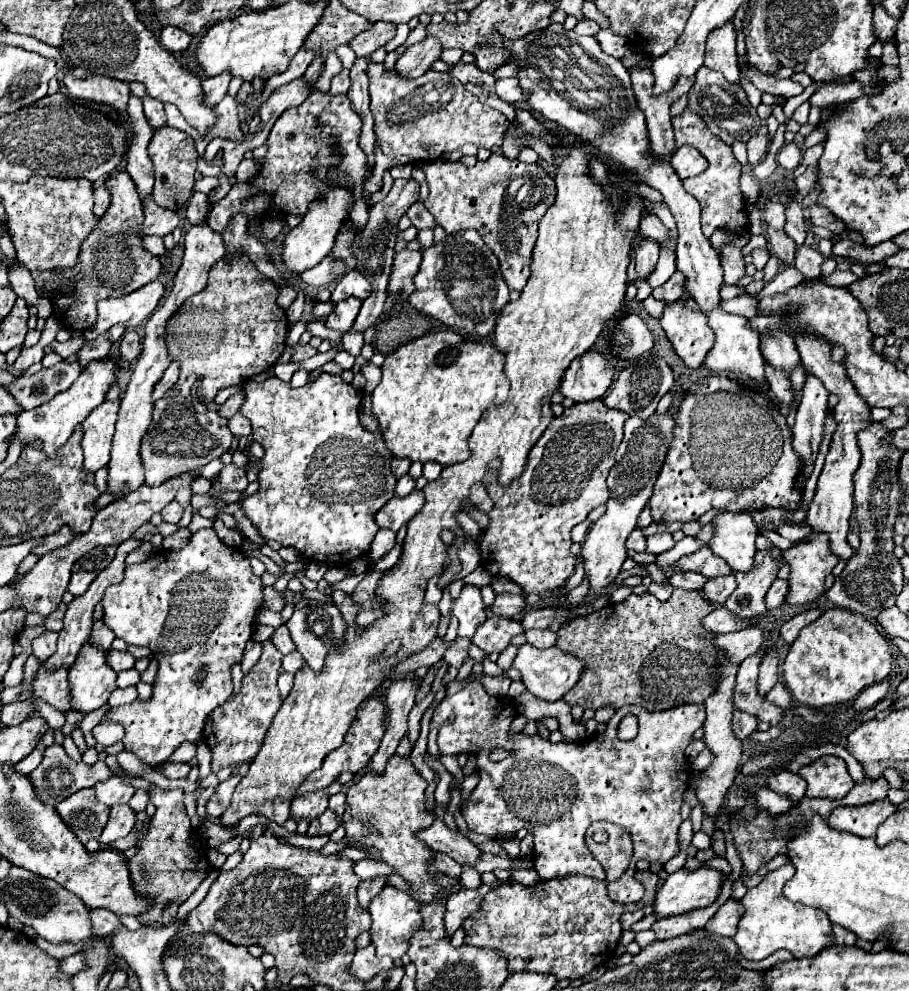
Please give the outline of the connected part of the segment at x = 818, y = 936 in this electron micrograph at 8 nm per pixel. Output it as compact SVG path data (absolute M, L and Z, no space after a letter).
M786 863L784 867L764 875L764 879L746 891L746 895L740 899L744 913L738 921L738 931L732 937L738 945L738 951L748 961L762 961L768 955L772 955L778 949L788 949L794 953L796 959L802 957L814 957L824 947L830 945L830 931L832 923L824 911L818 911L814 907L804 907L800 903L792 903L782 895L784 883L792 877L794 865Z

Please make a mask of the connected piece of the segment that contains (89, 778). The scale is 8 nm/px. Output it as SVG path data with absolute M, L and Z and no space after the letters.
M52 745L52 747L46 749L42 763L30 773L30 779L32 779L32 783L34 783L34 789L36 789L38 797L40 797L40 801L44 801L46 805L56 805L56 803L60 803L64 797L70 797L72 793L76 793L76 791L80 791L80 789L94 787L96 783L100 783L100 781L104 781L106 777L112 777L112 775L128 775L128 777L134 777L132 773L124 771L122 767L120 767L118 771L112 771L104 761L96 761L94 765L86 765L86 763L82 763L82 761L76 763L76 761L72 761L72 759L66 755L66 751L64 751L62 745Z

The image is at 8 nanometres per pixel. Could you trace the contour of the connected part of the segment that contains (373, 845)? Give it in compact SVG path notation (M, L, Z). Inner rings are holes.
M392 755L384 775L376 777L372 773L364 773L364 777L358 783L346 789L348 807L342 815L342 825L346 827L346 841L352 847L368 851L372 859L386 861L390 867L394 867L398 875L410 881L412 885L410 895L420 903L444 901L436 897L438 891L444 887L452 891L460 889L456 879L428 873L428 861L432 857L432 849L428 845L422 845L420 839L416 839L416 831L430 827L432 821L436 819L424 807L426 787L428 783L416 773L410 759Z

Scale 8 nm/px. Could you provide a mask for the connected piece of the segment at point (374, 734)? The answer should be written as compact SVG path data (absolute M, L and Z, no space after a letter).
M368 699L364 701L364 705L360 705L348 733L346 733L346 739L344 743L340 745L340 749L334 749L326 759L324 759L324 765L322 769L314 771L312 777L308 777L304 781L304 785L300 787L300 795L306 793L306 791L316 791L316 789L324 789L328 787L330 783L334 783L338 779L340 773L344 771L352 771L352 773L358 773L360 769L366 767L366 763L370 761L370 757L376 753L378 745L380 745L380 739L386 731L386 709L384 709L384 703L380 699Z

